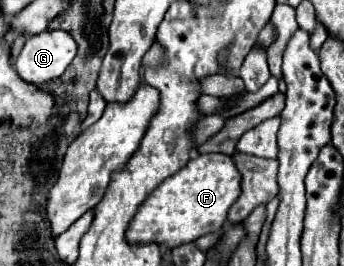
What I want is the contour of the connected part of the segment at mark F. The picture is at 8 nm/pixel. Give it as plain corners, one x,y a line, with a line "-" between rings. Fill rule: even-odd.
207,153
189,159
189,163
167,177
153,195
143,203
143,209
133,217
127,239
131,243
165,243
169,249
175,245
191,243
201,235
215,233
227,221
227,211
241,195
241,175
235,167
233,155

